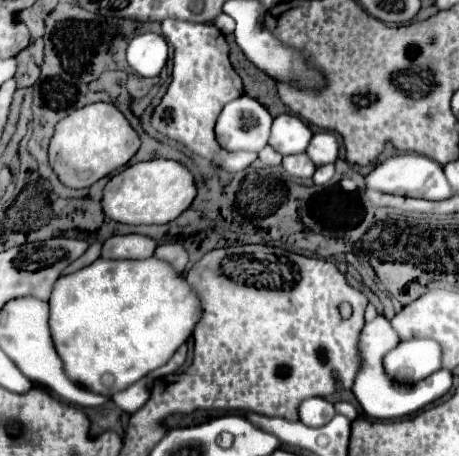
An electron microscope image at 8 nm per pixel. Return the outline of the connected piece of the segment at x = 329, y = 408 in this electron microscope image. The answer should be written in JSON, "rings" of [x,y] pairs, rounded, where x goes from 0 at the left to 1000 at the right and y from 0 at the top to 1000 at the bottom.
{"rings":[[[702,871],[662,875],[649,893],[649,919],[671,936],[702,936],[732,910],[732,897],[719,879]]]}

